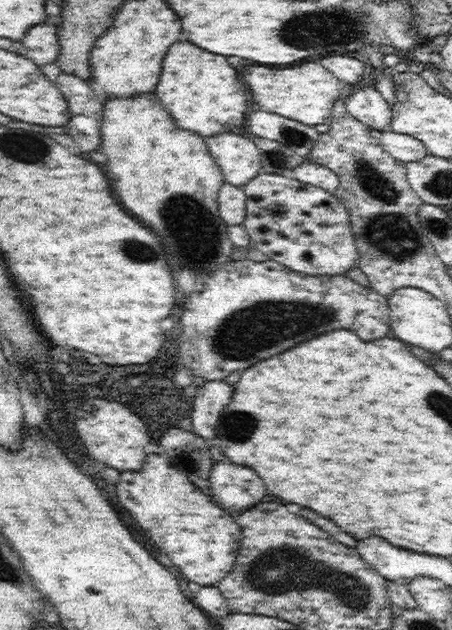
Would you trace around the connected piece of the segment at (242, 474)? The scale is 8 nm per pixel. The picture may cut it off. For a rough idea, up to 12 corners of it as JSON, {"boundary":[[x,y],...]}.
{"boundary":[[224,457],[211,467],[220,505],[244,511],[262,501],[264,481],[254,469]]}

